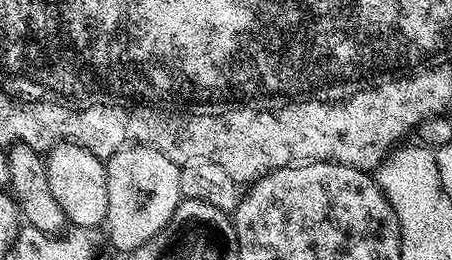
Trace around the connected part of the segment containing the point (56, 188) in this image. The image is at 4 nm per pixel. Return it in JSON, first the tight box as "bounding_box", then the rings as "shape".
{"bounding_box":[46,141,109,228],"shape":[[[60,141],[46,152],[47,176],[49,177],[49,193],[53,193],[53,201],[61,205],[68,224],[71,227],[98,228],[107,218],[109,207],[109,191],[107,189],[107,169],[104,160],[98,159],[89,149],[77,145],[74,141]]]}

